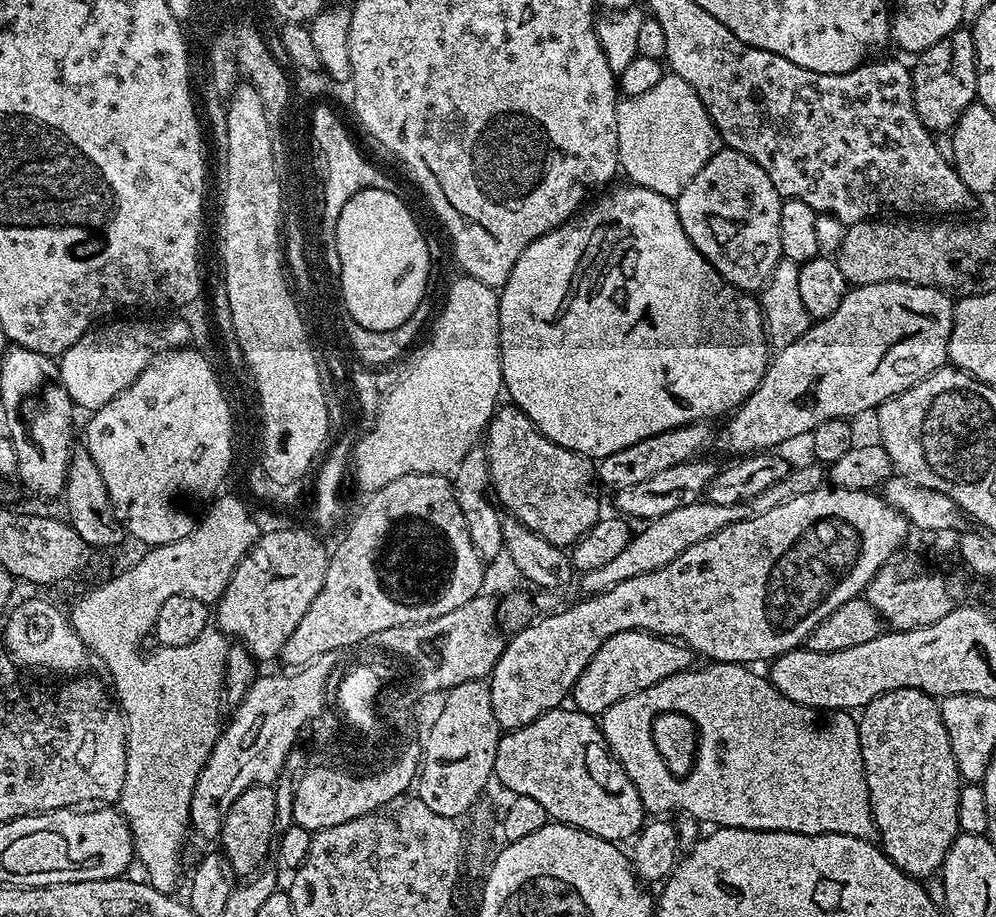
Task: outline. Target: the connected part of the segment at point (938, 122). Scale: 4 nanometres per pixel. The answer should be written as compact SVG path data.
M959 27L919 53L915 60L916 65L913 63L910 68L914 110L918 110L920 120L929 132L947 133L955 128L960 115L976 100L976 55L971 31L967 27Z

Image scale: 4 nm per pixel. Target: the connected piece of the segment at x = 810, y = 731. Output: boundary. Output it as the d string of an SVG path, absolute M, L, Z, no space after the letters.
M708 662L703 665L705 668L693 666L684 672L670 674L670 678L662 678L654 686L646 690L636 692L632 696L622 698L622 702L614 702L610 710L606 710L602 717L602 727L605 740L611 748L612 755L620 759L621 756L628 757L628 752L640 752L646 754L646 760L640 760L640 772L656 772L654 761L650 756L654 751L652 741L652 719L654 719L662 708L666 710L678 710L686 714L686 718L696 716L700 720L702 729L702 743L696 752L696 765L692 767L689 776L683 778L675 776L673 780L664 780L664 788L656 784L656 788L644 788L640 795L641 802L645 809L652 814L668 814L671 808L679 809L681 812L689 812L697 819L708 826L719 826L721 828L746 828L748 830L762 830L763 832L797 832L798 834L846 834L859 840L872 840L877 835L876 823L872 817L872 803L868 797L868 787L866 786L866 774L864 773L864 763L862 762L862 750L860 749L860 726L855 715L844 710L817 710L807 708L801 704L796 704L790 698L786 698L779 690L772 685L771 680L760 676L751 667L743 664L718 664Z

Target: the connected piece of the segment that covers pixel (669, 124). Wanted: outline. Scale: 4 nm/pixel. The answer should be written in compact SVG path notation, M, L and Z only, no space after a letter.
M665 74L646 94L629 96L616 105L620 168L633 185L649 188L669 198L680 195L689 179L717 151L716 127L698 94L682 78Z

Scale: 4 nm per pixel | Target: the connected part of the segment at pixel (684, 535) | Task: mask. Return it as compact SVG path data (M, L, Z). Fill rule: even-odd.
M811 461L812 464L806 464L798 468L793 467L782 482L775 483L769 489L764 490L762 494L750 501L742 503L720 505L710 503L707 500L699 500L688 506L676 508L662 517L649 521L643 528L633 535L632 541L627 544L625 550L613 559L606 562L605 566L600 566L596 570L590 570L583 573L577 581L584 596L593 596L600 592L608 592L620 582L627 578L634 578L640 574L648 574L662 566L668 565L678 556L678 554L696 545L700 541L717 533L718 530L738 521L748 521L750 518L766 514L769 510L774 510L782 502L788 502L792 498L801 497L802 494L813 493L814 490L822 488L828 480L827 467L819 461Z

